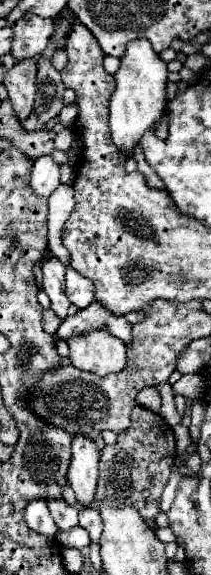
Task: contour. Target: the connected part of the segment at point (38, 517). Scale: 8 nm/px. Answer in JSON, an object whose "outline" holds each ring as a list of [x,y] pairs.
{"outline":[[[35,499],[35,501],[27,503],[25,521],[33,531],[37,531],[41,535],[47,535],[47,537],[55,537],[55,533],[59,531],[51,513],[49,513],[49,507],[47,507],[45,499]]]}

